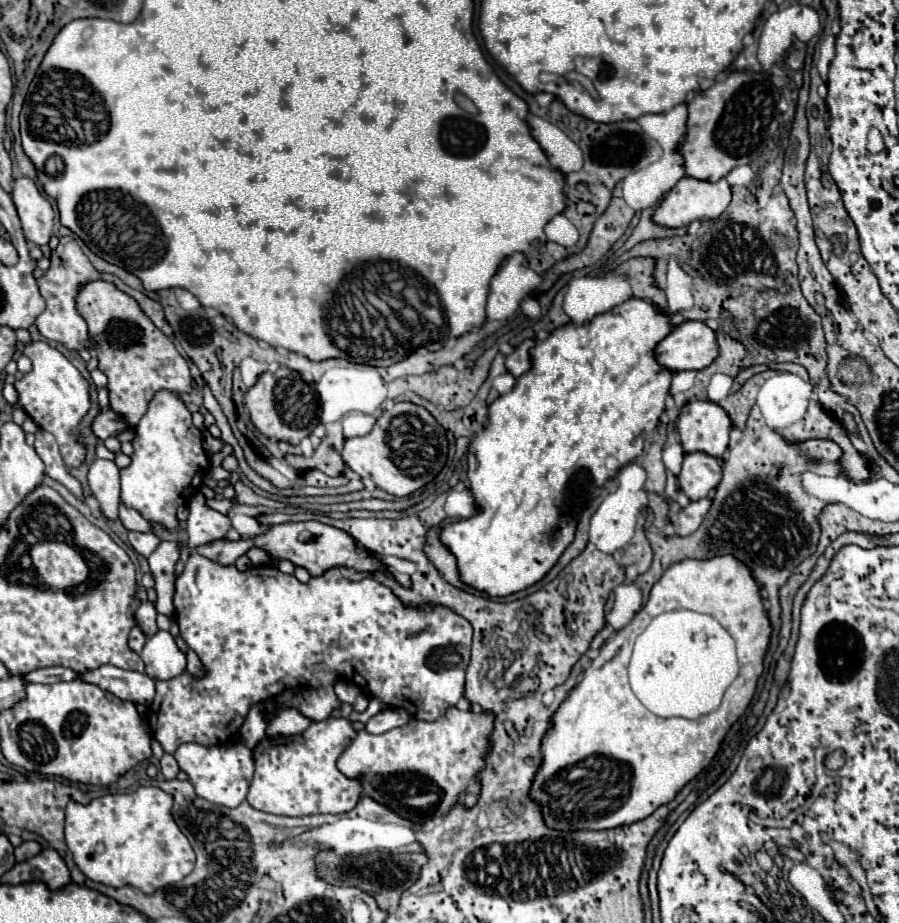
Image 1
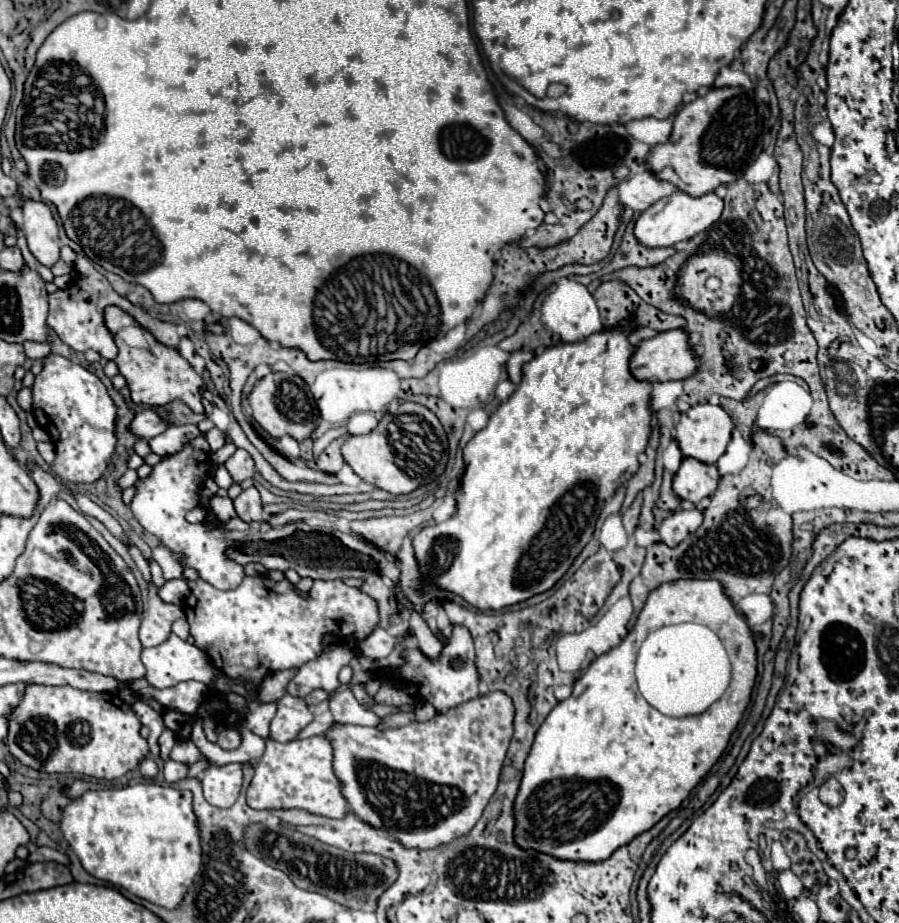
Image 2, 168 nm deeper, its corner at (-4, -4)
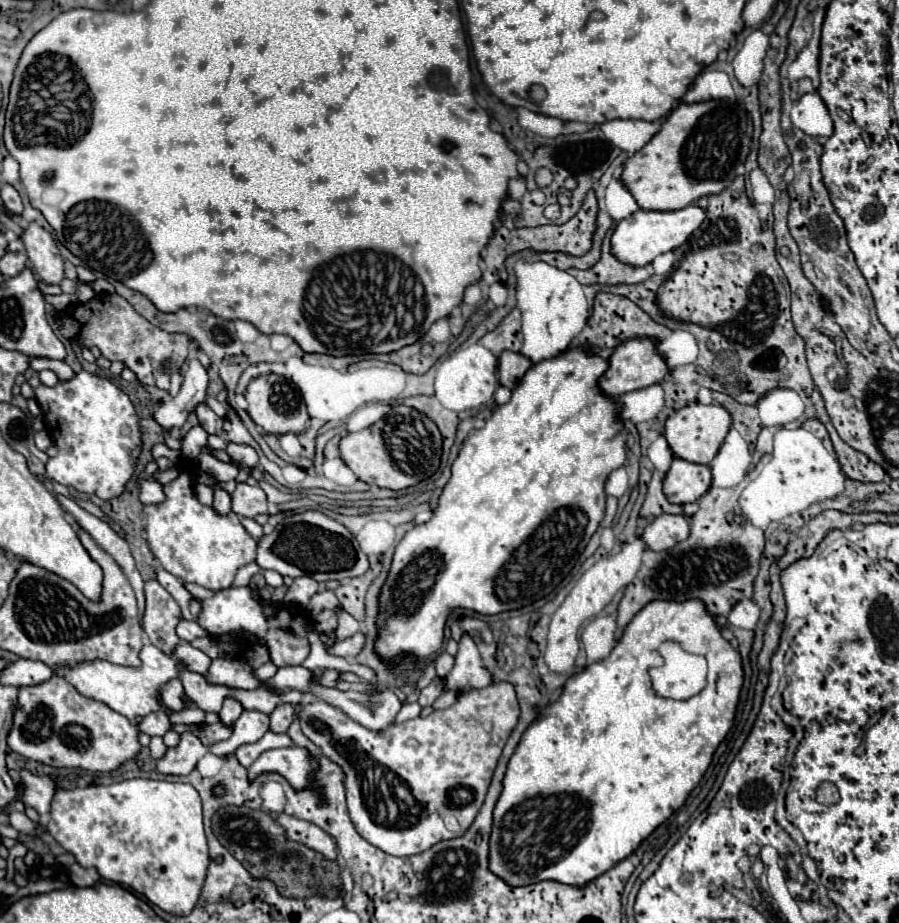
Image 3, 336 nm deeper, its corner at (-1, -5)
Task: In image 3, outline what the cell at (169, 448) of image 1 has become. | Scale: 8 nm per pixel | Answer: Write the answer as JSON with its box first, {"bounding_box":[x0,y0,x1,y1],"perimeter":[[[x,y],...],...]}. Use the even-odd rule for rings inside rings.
{"bounding_box":[142,464,256,590],"perimeter":[[[184,464],[180,476],[162,486],[166,500],[142,508],[146,514],[148,544],[162,568],[184,582],[196,582],[208,590],[226,590],[232,586],[238,568],[254,562],[256,540],[242,528],[236,514],[218,516],[210,506],[202,506],[194,496],[194,478],[190,474]]]}

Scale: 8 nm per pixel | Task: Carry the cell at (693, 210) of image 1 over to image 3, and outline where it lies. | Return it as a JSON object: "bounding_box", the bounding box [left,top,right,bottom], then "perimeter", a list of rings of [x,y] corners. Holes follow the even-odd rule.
{"bounding_box":[612,206,706,266],"perimeter":[[[686,206],[682,210],[666,210],[666,212],[656,212],[656,210],[638,210],[632,216],[624,218],[614,234],[612,234],[612,254],[620,262],[632,264],[632,266],[644,266],[650,264],[658,254],[670,252],[684,244],[690,234],[706,220],[706,210],[700,206]]]}

